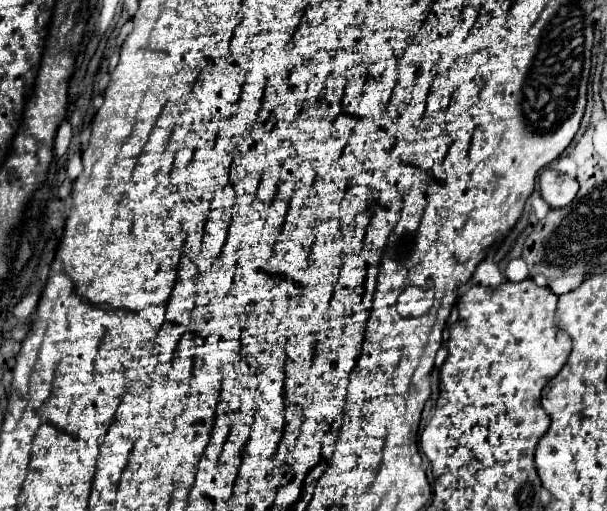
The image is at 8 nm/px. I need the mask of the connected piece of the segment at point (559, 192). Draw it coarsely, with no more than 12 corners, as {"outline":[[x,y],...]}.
{"outline":[[545,169],[539,175],[541,197],[549,207],[569,205],[579,183],[565,173]]}

